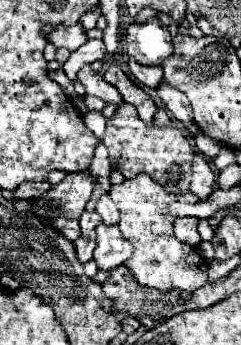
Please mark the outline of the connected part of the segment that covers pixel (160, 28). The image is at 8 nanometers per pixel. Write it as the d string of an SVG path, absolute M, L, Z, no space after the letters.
M157 20L145 24L131 24L127 28L127 54L145 66L159 66L173 54L169 30Z

